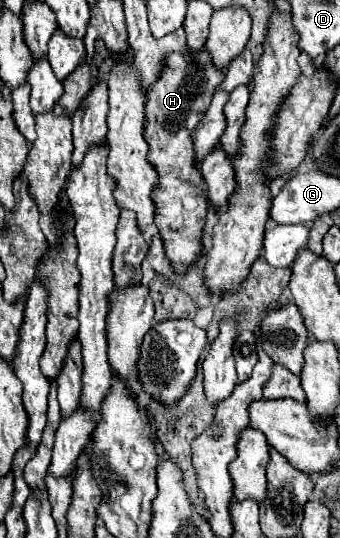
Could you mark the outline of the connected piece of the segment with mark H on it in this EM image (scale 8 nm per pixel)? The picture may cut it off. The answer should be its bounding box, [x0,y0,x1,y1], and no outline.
[145,50,223,274]

